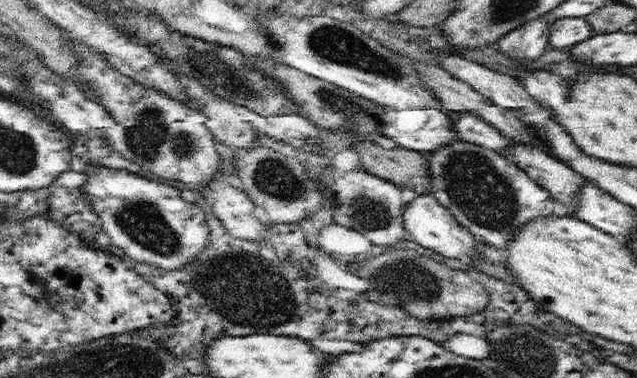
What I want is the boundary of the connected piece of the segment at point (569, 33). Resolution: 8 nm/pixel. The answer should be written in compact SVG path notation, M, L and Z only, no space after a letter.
M556 18L550 24L548 44L557 49L570 48L593 35L587 19Z

